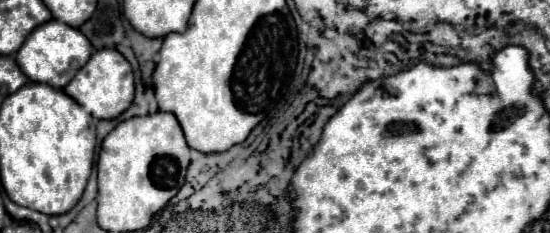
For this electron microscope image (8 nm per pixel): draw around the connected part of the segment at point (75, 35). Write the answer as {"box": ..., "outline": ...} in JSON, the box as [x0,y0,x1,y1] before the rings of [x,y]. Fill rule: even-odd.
{"box":[16,21,92,89],"outline":[[[48,21],[46,25],[40,25],[38,29],[34,29],[30,33],[30,37],[24,41],[22,49],[16,53],[16,61],[18,67],[22,69],[22,73],[26,73],[26,77],[34,83],[46,83],[54,89],[64,89],[74,73],[86,65],[86,61],[92,55],[92,45],[90,41],[78,31],[78,29],[70,29],[66,23],[62,21]]]}

